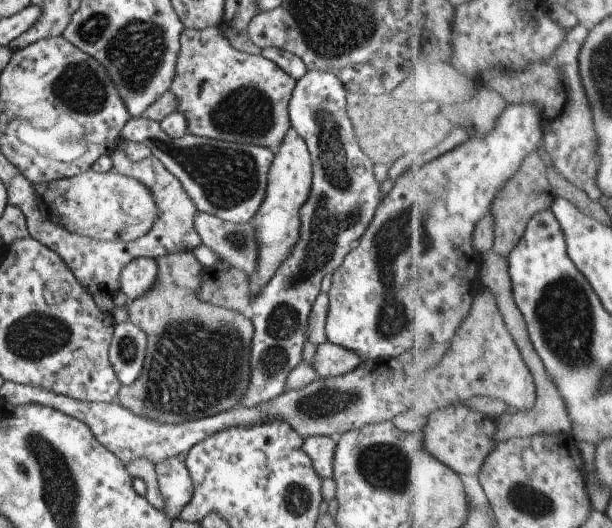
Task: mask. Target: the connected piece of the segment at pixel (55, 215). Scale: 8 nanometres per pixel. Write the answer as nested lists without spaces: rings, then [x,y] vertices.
[[[114,168],[102,173],[89,169],[84,174],[50,184],[33,184],[33,188],[38,198],[37,211],[47,220],[68,232],[95,240],[134,241],[146,236],[160,216],[152,192],[140,180],[124,176]]]

